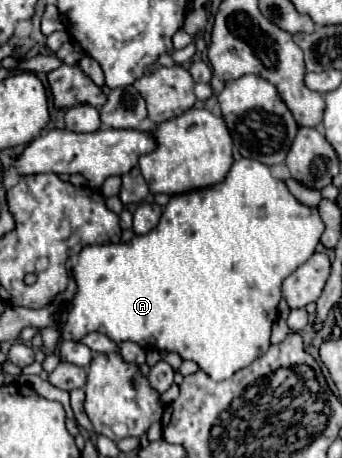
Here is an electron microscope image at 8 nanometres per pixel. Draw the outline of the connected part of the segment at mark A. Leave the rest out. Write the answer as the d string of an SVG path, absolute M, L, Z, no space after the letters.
M242 158L242 160L234 162L230 172L226 174L226 178L220 184L214 184L208 188L198 188L198 190L172 196L162 212L158 226L154 230L150 230L148 234L134 236L130 242L120 242L120 244L86 246L78 254L78 266L74 268L74 278L76 278L78 288L76 288L76 294L74 294L74 300L72 300L68 312L62 314L62 320L60 320L64 340L80 340L82 336L86 336L90 332L100 332L100 334L110 336L110 340L114 340L114 342L122 342L122 340L136 342L144 350L158 348L164 352L176 352L176 354L180 354L182 360L194 360L198 364L198 368L202 372L206 372L212 380L230 378L234 372L250 366L258 356L262 356L270 348L270 332L272 332L274 320L278 318L278 302L282 298L280 284L288 274L292 274L300 264L304 264L314 254L314 250L320 242L320 236L324 232L324 222L318 214L318 208L310 208L310 206L300 204L290 194L288 186L270 174L270 168L266 164L262 164L258 160L250 160L250 158Z

